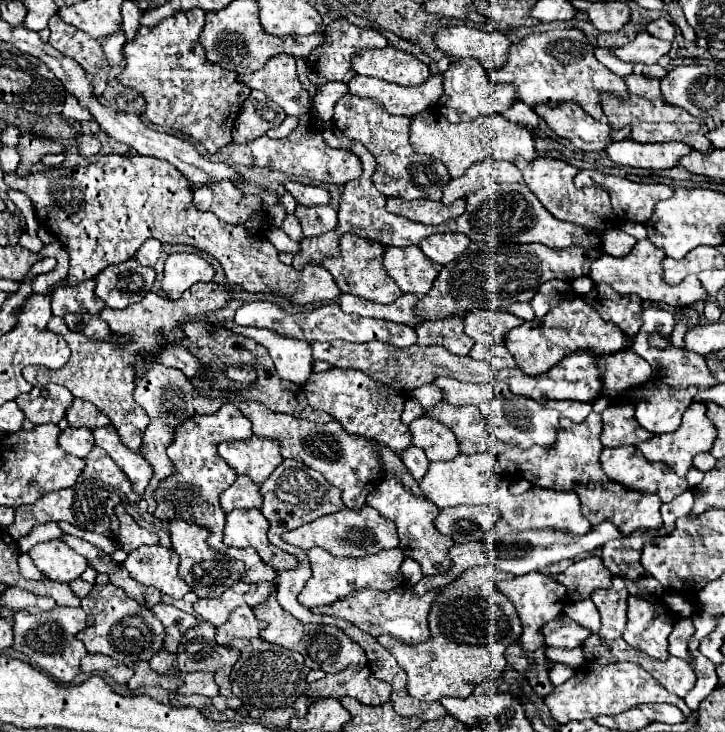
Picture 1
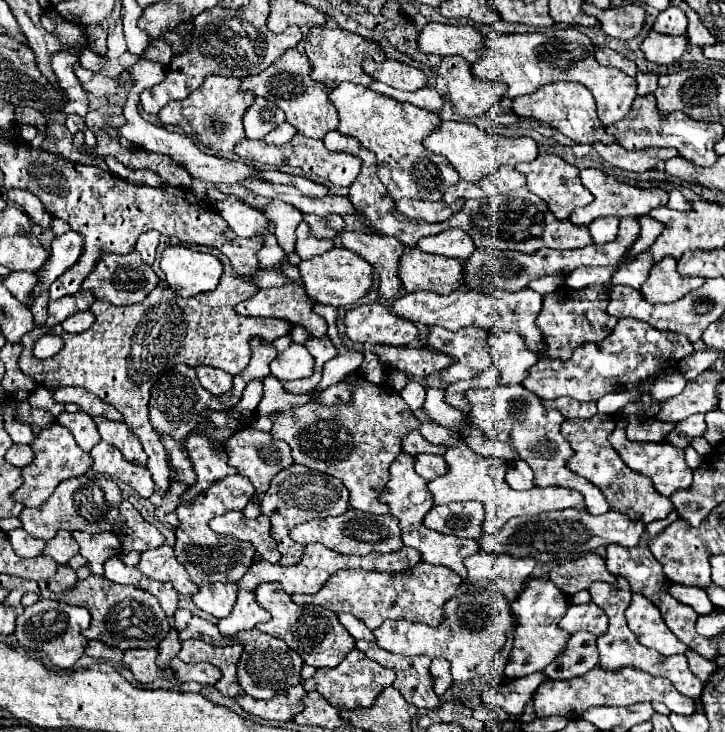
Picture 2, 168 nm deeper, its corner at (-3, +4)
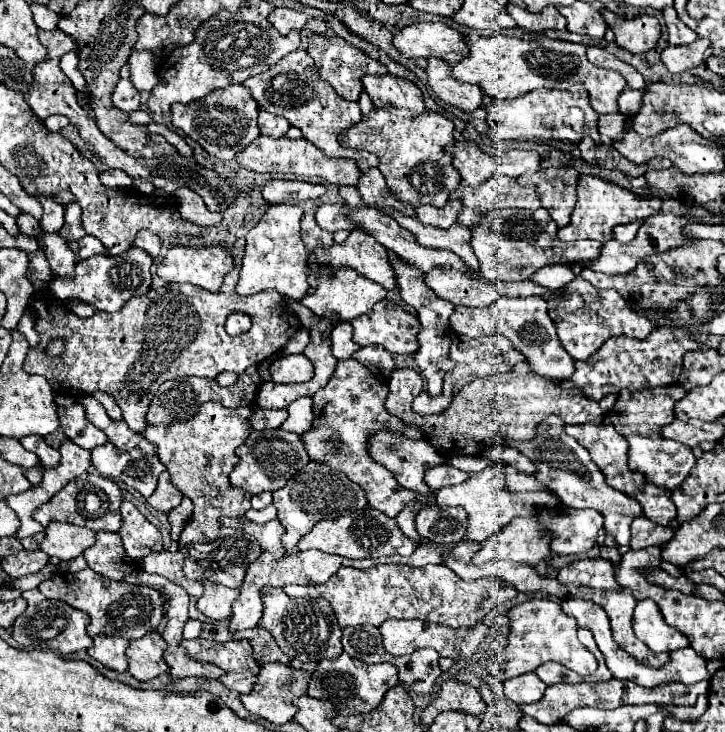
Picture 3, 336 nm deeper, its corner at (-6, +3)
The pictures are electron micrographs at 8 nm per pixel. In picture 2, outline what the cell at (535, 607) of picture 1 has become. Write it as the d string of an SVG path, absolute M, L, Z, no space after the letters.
M529 578L527 586L517 594L517 600L511 602L511 612L515 614L515 642L505 668L505 676L521 678L533 672L541 672L547 664L551 664L561 652L569 634L559 630L559 620L567 612L569 598L551 582L543 578Z

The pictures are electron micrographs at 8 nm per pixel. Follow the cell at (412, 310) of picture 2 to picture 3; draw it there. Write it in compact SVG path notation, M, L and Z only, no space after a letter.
M498 297L492 305L488 305L484 309L456 307L454 315L450 317L450 323L456 333L468 335L472 339L476 339L480 335L504 335L506 339L510 339L510 343L516 351L526 355L526 359L536 375L544 375L544 377L562 381L562 379L570 379L574 373L574 359L562 347L562 343L556 335L554 321L548 315L548 303L542 297L526 297L526 299L524 297L518 297L518 299Z

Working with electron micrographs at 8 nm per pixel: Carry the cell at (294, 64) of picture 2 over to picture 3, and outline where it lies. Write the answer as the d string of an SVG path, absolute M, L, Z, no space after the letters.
M298 47L294 53L280 59L266 73L246 79L244 85L252 91L252 97L256 99L260 109L266 109L274 115L286 117L290 121L290 125L294 125L302 131L304 139L308 139L312 145L322 149L328 157L344 157L344 153L354 153L350 157L360 159L358 161L360 171L366 171L370 167L378 167L378 159L372 153L356 151L356 149L352 151L352 149L346 149L338 143L338 135L342 131L354 127L362 119L360 107L358 107L358 103L340 99L336 95L336 91L326 81L320 79L318 71L312 63L312 57L302 47Z

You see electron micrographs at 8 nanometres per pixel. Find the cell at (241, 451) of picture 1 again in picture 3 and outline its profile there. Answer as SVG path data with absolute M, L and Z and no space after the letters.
M284 429L252 431L248 435L246 443L242 447L238 447L236 455L240 457L240 463L230 473L230 483L232 483L232 487L244 489L250 495L282 489L286 485L286 481L310 461L300 435L284 431Z

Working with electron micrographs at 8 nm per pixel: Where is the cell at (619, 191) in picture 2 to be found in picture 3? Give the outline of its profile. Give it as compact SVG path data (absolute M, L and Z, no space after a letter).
M580 175L578 201L572 211L572 221L568 227L558 229L558 237L568 243L572 243L574 239L596 239L596 241L604 243L604 241L612 239L616 225L628 225L628 223L652 217L660 211L660 203L662 201L658 197L640 199L634 193L630 193L618 185L606 183L606 181L592 177L592 175Z

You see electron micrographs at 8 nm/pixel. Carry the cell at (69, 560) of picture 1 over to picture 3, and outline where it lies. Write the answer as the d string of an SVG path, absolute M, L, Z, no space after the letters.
M50 523L46 525L44 533L46 537L40 543L40 551L50 557L58 557L60 561L78 557L96 539L96 533L88 527L78 527L70 523Z

